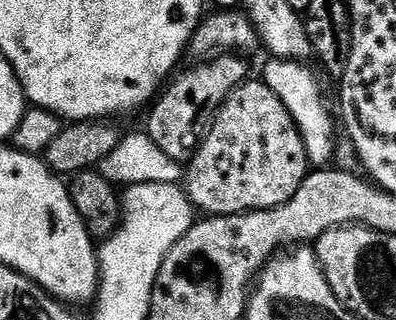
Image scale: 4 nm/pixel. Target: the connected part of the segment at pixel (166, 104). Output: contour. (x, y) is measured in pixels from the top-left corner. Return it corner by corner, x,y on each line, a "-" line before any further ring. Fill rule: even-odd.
239,54
210,57
206,62
196,63
196,68
181,73
162,89
161,95
150,105
151,117
145,125
147,136
153,138
158,149
174,160
190,161
205,135
205,125
219,111
227,95
248,79
247,64
243,60
246,59

